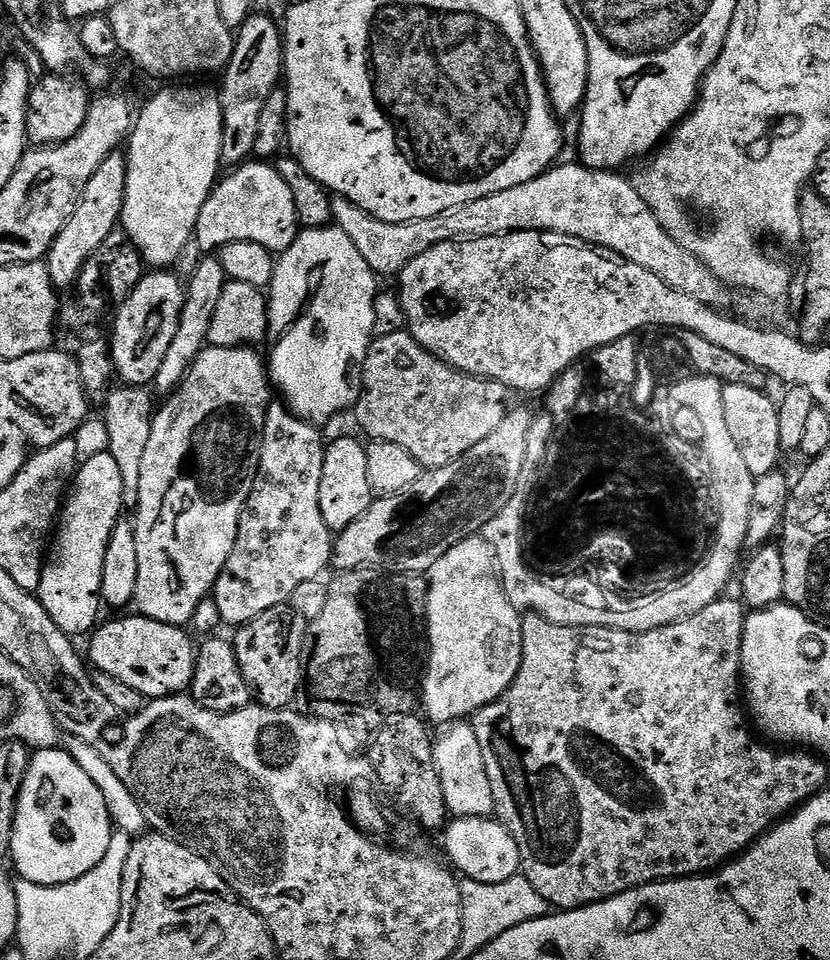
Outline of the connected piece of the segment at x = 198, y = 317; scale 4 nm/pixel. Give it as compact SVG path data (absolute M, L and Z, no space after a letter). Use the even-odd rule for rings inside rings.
M204 258L204 261L192 272L192 277L186 280L186 291L184 294L184 305L182 314L178 322L178 334L174 334L174 342L170 342L170 350L166 350L166 358L162 358L162 366L158 370L154 381L154 388L157 393L171 394L179 388L184 380L184 375L188 373L188 368L196 359L198 354L203 352L208 344L208 330L210 328L210 318L214 316L214 309L218 306L218 298L222 298L222 290L228 285L229 278L226 270L222 270L222 262L218 258Z

